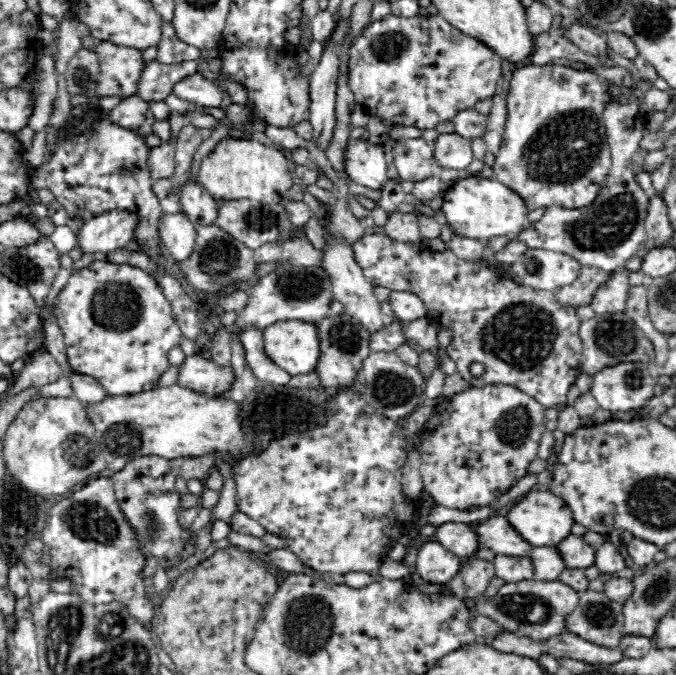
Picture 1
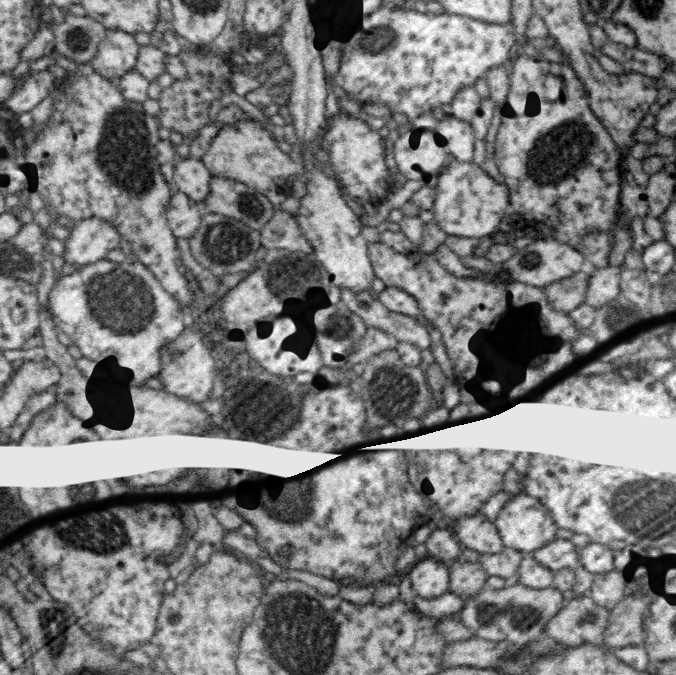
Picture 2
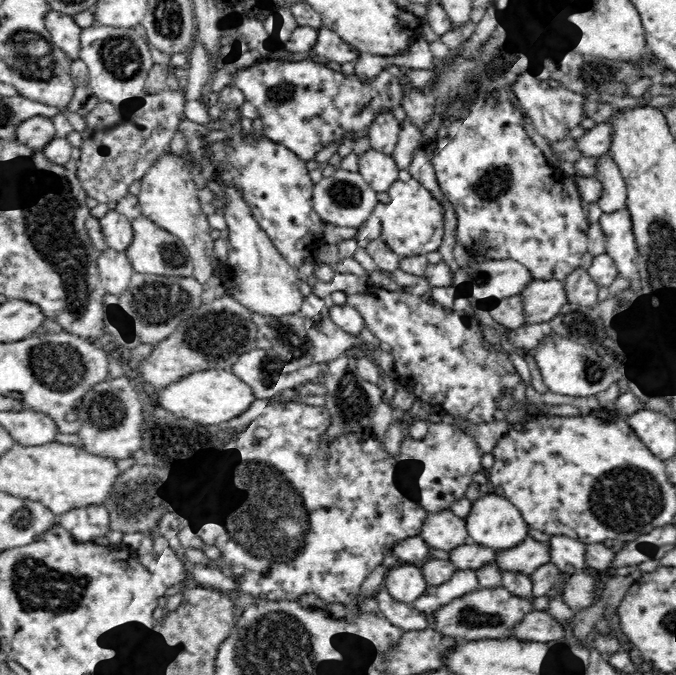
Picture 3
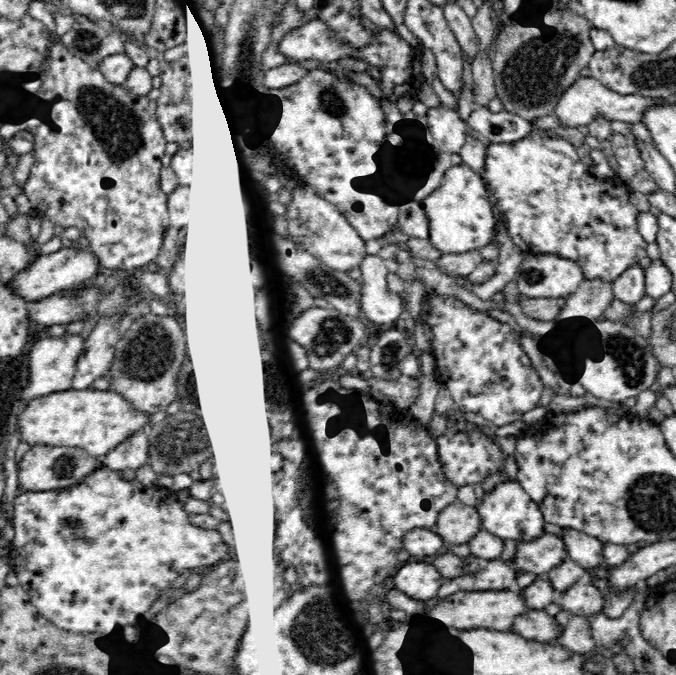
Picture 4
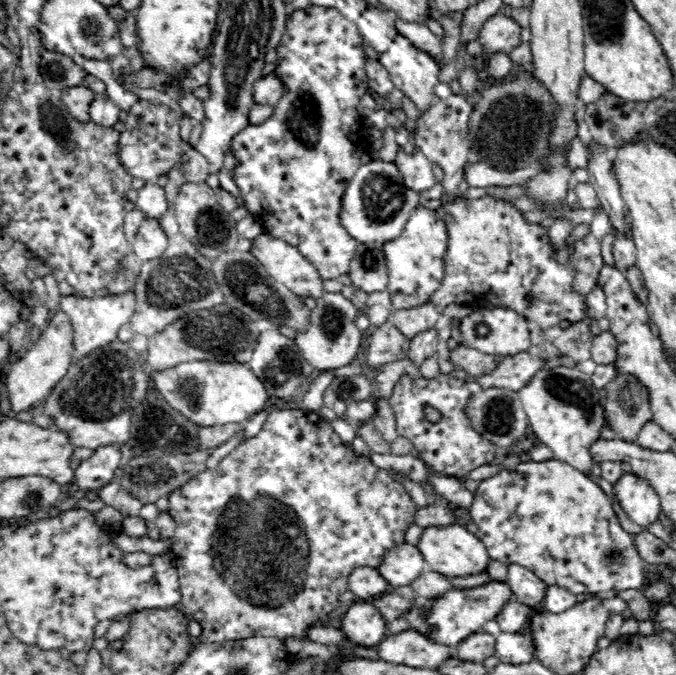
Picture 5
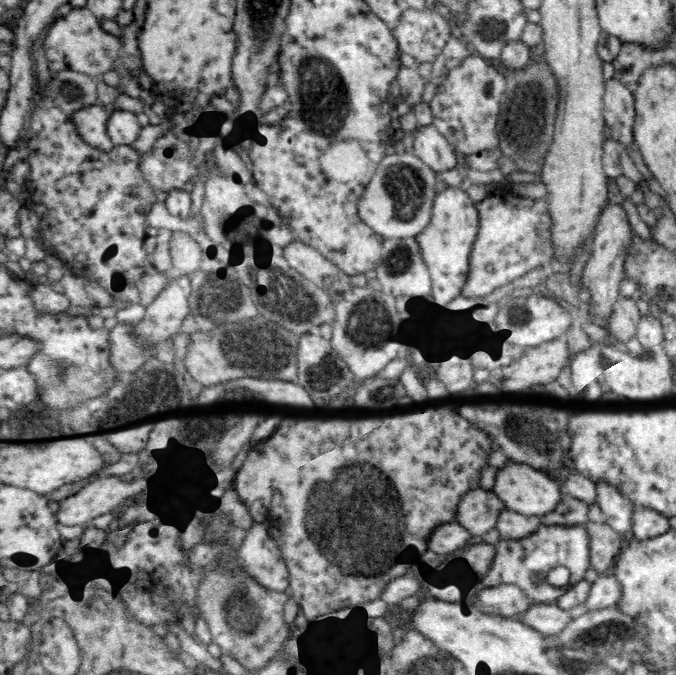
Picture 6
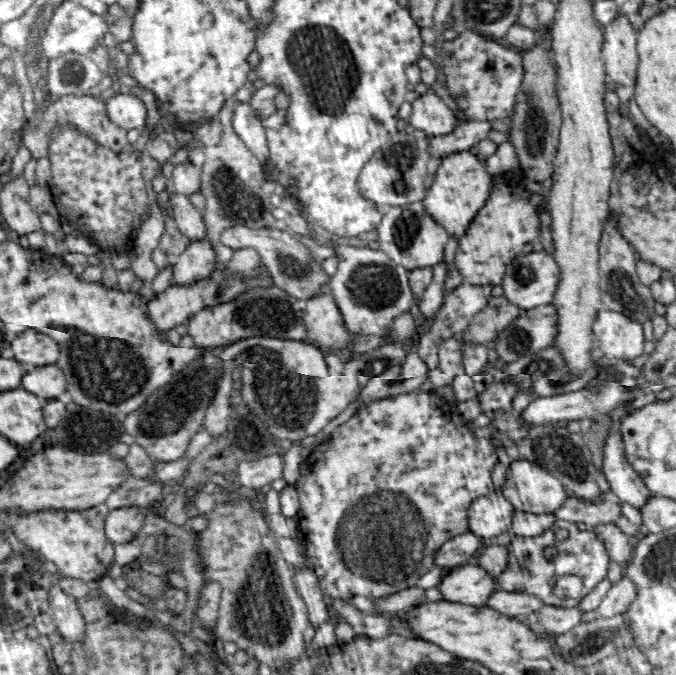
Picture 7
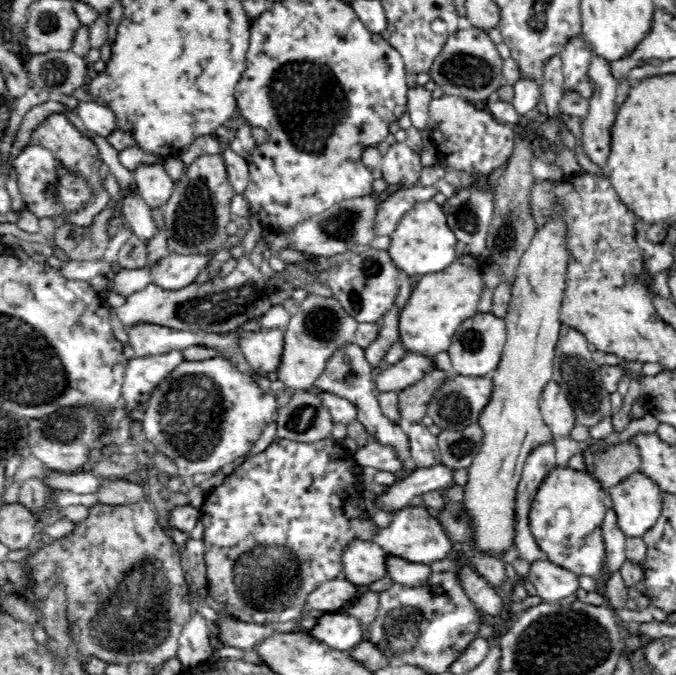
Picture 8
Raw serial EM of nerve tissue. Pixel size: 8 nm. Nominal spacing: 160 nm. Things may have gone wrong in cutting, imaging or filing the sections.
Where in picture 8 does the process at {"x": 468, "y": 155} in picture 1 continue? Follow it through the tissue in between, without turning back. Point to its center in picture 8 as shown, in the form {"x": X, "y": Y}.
{"x": 401, "y": 166}

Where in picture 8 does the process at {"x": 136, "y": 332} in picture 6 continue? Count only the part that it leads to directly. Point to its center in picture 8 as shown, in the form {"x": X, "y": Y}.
{"x": 175, "y": 270}

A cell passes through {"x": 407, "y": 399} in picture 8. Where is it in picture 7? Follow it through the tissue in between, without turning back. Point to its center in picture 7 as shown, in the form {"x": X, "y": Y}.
{"x": 498, "y": 314}

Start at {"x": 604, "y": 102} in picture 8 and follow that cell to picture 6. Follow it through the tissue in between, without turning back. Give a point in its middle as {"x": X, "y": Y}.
{"x": 619, "y": 109}

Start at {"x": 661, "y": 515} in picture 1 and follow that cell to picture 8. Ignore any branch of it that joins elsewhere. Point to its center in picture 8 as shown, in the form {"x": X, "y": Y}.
{"x": 567, "y": 517}

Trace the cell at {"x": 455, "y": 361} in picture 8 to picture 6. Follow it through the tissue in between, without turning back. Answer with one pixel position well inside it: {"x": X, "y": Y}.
{"x": 530, "y": 321}

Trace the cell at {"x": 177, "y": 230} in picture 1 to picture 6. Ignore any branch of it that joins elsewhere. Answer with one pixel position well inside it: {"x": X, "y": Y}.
{"x": 186, "y": 253}

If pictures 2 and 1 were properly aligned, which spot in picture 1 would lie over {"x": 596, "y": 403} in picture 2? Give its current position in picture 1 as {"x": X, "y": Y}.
{"x": 602, "y": 448}

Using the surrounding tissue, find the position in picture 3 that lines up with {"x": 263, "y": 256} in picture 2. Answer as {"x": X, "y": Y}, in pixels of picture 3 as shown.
{"x": 197, "y": 314}

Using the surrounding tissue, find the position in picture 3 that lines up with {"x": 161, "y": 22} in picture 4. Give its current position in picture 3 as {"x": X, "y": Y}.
{"x": 71, "y": 84}

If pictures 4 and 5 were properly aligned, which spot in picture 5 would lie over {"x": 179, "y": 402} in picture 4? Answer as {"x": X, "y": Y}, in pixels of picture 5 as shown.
{"x": 147, "y": 438}

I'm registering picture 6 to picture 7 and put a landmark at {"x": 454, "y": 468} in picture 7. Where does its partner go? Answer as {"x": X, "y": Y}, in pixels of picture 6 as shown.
{"x": 431, "y": 457}

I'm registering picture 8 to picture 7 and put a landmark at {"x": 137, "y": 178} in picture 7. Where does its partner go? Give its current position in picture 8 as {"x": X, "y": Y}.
{"x": 107, "y": 188}

